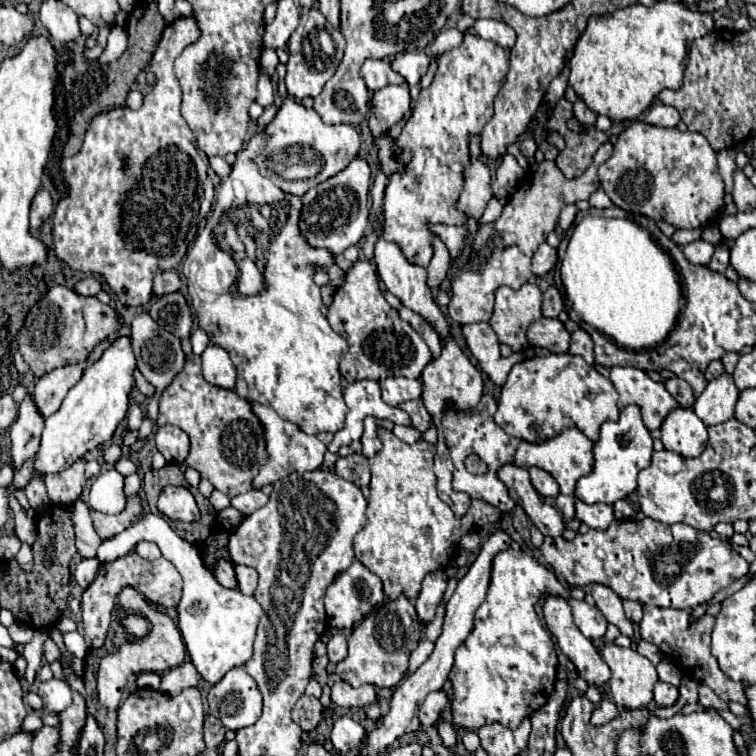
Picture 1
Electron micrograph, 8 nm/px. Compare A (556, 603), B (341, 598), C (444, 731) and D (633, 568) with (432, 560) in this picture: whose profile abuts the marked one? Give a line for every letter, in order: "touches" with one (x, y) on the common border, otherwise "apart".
A: apart
B: touches (375, 574)
C: apart
D: apart

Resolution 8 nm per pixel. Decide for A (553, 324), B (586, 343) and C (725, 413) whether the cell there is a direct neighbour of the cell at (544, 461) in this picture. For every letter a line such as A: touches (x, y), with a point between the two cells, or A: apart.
A: apart
B: apart
C: apart

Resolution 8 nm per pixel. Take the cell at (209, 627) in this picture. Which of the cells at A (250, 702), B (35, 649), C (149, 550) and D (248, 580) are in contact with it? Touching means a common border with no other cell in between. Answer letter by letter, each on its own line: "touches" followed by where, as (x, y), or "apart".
A: touches (226, 673)
B: apart
C: touches (149, 541)
D: touches (243, 593)

